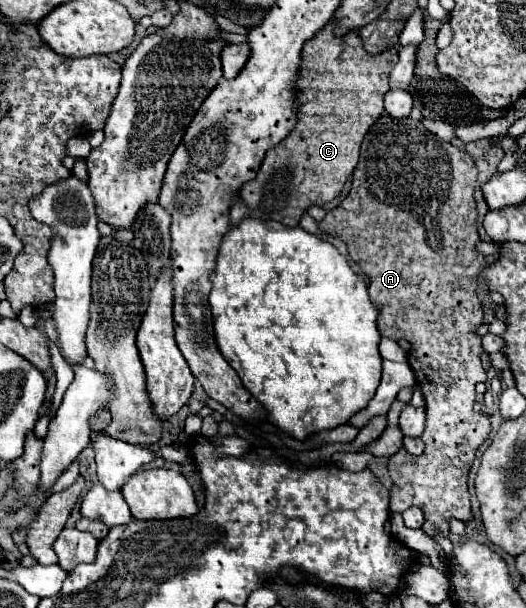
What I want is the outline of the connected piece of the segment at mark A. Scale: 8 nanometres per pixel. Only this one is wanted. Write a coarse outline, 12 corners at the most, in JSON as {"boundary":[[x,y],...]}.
{"boundary":[[384,113],[320,221],[410,343],[426,449],[390,509],[448,537],[490,417],[472,155]]}

